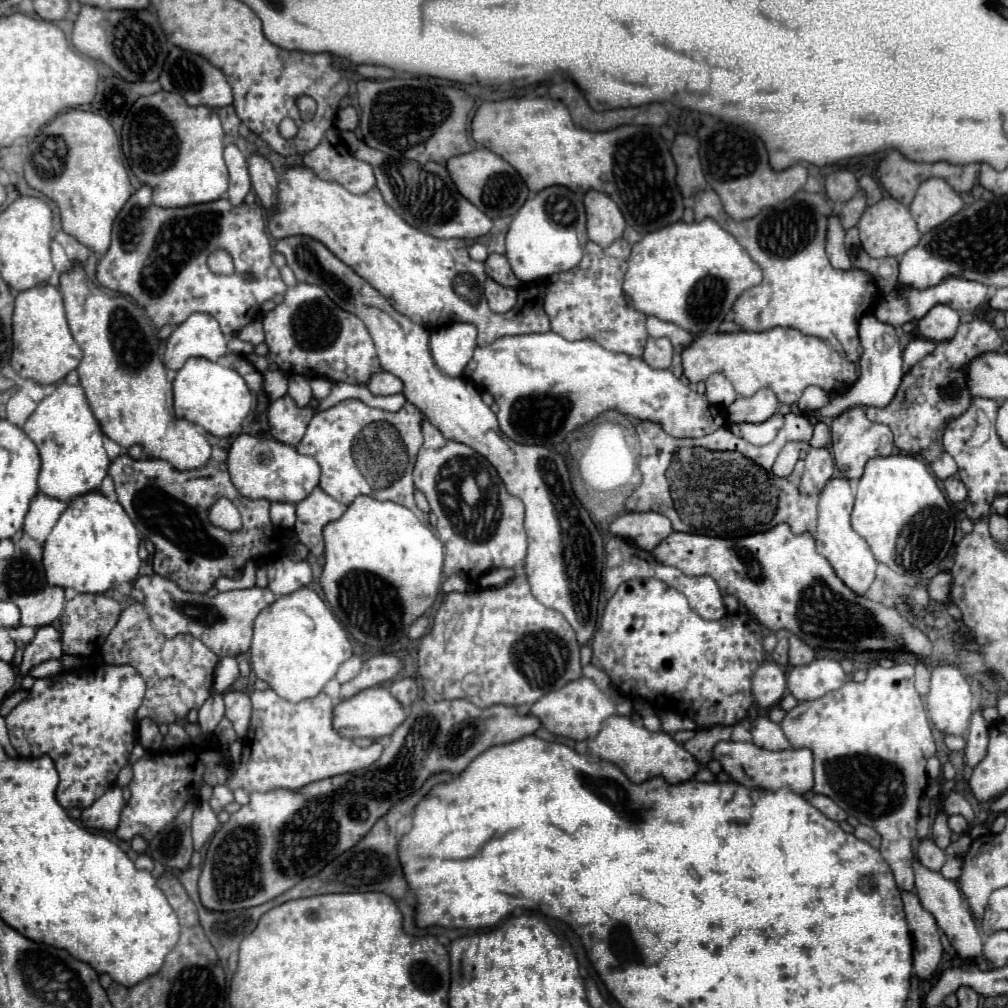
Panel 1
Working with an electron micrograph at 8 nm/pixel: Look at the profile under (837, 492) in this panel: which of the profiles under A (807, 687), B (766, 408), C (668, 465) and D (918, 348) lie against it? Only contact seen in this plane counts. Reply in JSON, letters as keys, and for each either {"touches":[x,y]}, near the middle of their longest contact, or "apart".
{"A":"apart","B":"apart","C":{"touches":[817,517]},"D":"apart"}

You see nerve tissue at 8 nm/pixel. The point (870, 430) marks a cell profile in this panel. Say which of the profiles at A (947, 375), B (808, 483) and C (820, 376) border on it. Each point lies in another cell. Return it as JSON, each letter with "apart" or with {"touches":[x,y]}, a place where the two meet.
{"A":{"touches":[884,424]},"B":{"touches":[833,459]},"C":"apart"}

